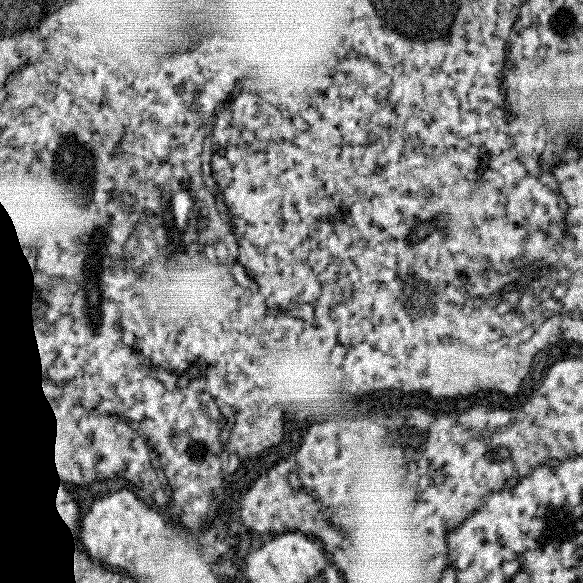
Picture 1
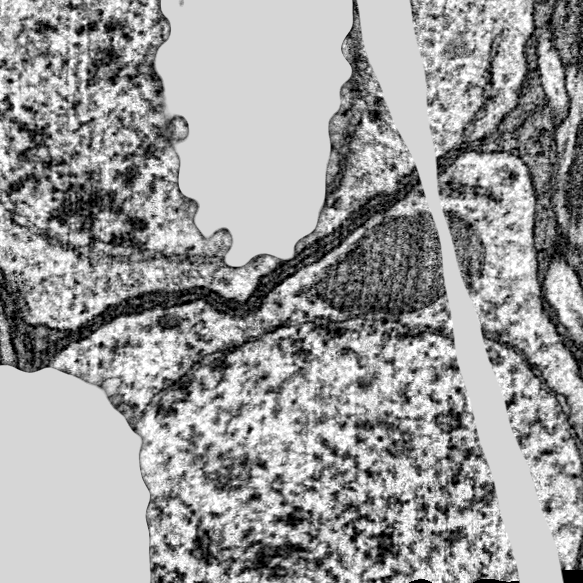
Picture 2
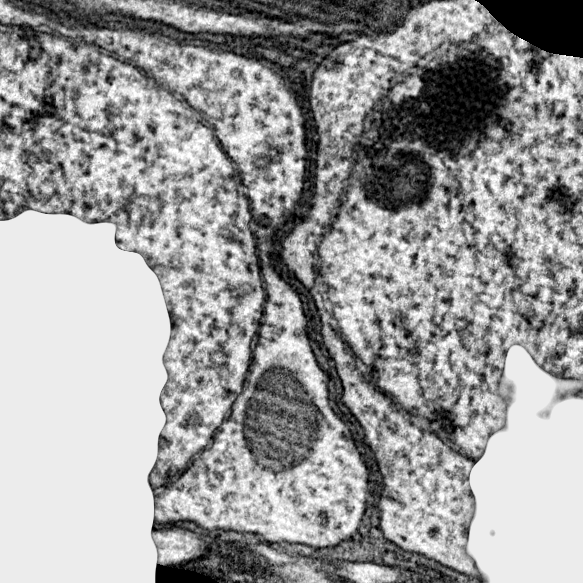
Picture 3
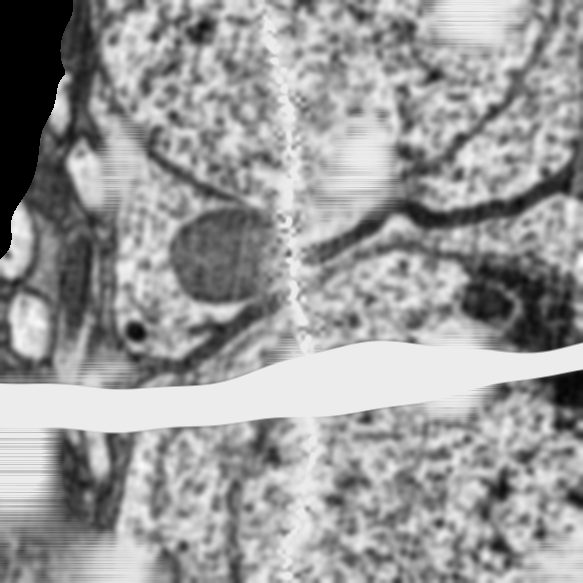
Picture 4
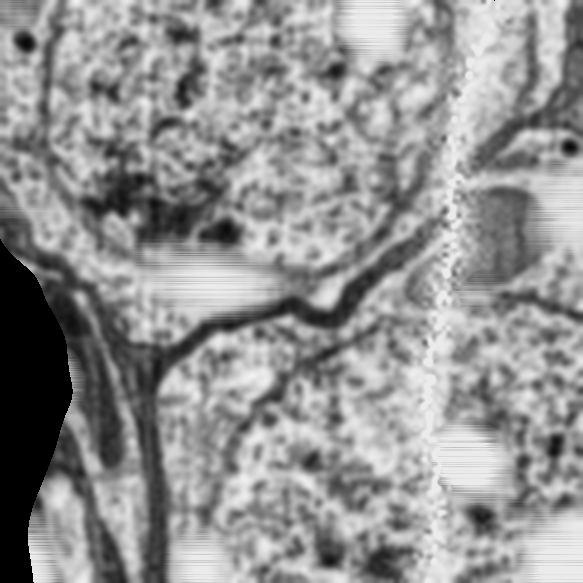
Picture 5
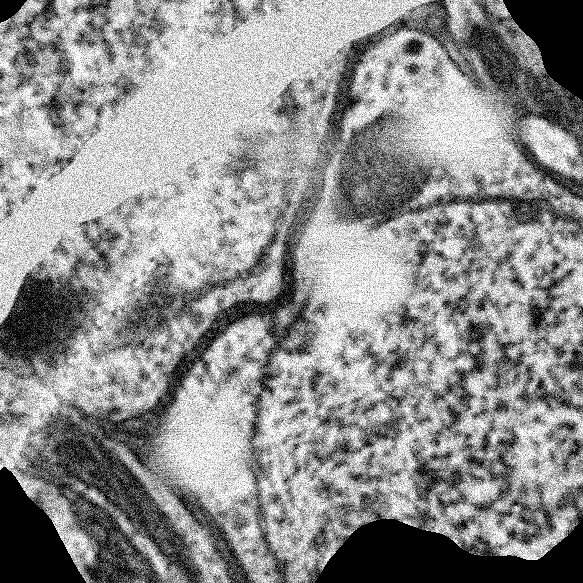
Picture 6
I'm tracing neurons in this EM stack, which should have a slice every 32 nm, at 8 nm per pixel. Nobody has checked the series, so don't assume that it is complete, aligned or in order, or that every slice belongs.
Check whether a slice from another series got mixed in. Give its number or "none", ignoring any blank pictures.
1

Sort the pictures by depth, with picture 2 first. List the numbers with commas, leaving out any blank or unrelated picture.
2, 5, 4, 6, 3

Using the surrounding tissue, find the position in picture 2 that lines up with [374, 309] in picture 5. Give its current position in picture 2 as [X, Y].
[289, 304]

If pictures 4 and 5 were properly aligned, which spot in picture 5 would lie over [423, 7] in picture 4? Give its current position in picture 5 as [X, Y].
[335, 524]

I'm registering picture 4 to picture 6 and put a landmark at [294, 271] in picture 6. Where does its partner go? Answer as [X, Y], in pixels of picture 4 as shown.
[365, 217]

